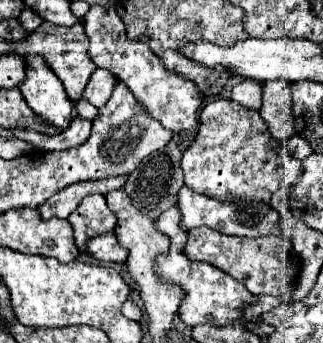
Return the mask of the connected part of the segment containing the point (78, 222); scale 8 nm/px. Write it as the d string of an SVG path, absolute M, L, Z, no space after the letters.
M102 194L86 196L78 208L68 216L74 228L74 238L80 254L86 254L86 242L98 234L112 232L118 224L118 216L108 208Z

